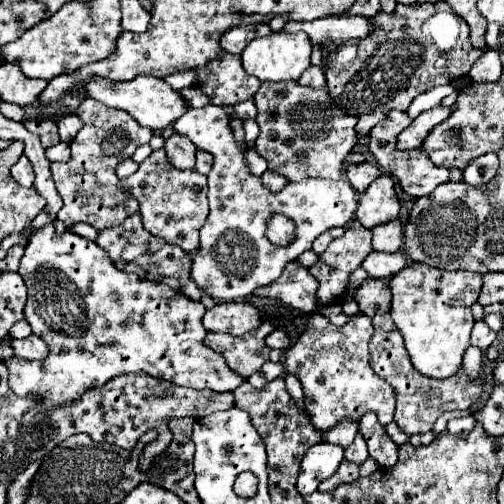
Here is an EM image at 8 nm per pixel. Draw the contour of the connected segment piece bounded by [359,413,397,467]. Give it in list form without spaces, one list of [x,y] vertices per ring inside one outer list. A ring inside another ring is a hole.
[[[365,413],[359,421],[359,433],[363,435],[369,455],[381,465],[391,467],[397,463],[397,445],[387,437],[385,427],[379,425],[375,413]]]

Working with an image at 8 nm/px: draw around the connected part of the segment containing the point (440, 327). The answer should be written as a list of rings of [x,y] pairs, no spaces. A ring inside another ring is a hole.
[[[409,263],[405,269],[401,269],[399,275],[393,275],[389,281],[393,299],[391,299],[391,319],[399,327],[403,339],[405,339],[405,349],[411,357],[413,367],[433,379],[445,379],[451,377],[463,359],[465,349],[469,347],[469,333],[475,325],[473,315],[471,315],[471,305],[477,301],[479,291],[481,291],[481,275],[473,271],[439,271],[423,263]]]

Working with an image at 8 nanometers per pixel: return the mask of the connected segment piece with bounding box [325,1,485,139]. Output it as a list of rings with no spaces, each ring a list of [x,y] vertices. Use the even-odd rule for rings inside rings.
[[[437,1],[435,5],[397,3],[393,13],[381,11],[371,17],[371,23],[375,29],[363,41],[345,41],[325,57],[325,79],[327,79],[329,97],[335,101],[335,105],[339,105],[339,109],[359,119],[355,127],[357,139],[367,137],[373,125],[377,125],[391,109],[407,111],[409,103],[423,91],[465,77],[471,65],[475,63],[475,59],[481,57],[481,53],[485,51],[485,49],[475,49],[471,45],[467,23],[459,15],[455,15],[445,1]]]

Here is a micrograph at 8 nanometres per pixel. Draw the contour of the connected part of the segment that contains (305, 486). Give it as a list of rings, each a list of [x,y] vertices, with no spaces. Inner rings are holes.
[[[317,443],[311,449],[307,449],[297,477],[297,491],[303,497],[317,491],[319,483],[329,479],[337,471],[341,461],[343,461],[343,449],[339,445]]]

